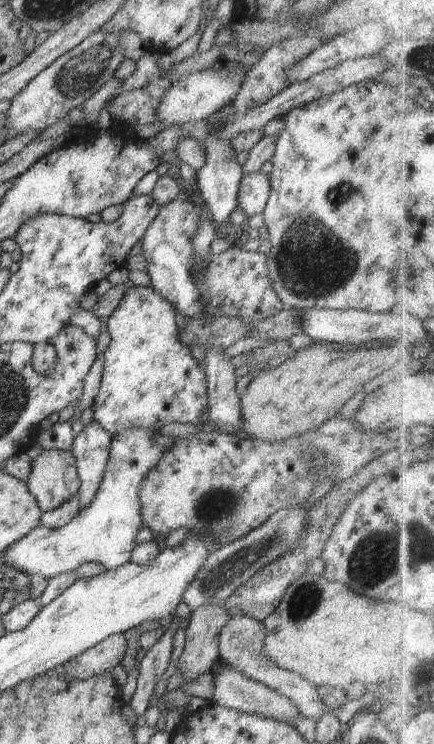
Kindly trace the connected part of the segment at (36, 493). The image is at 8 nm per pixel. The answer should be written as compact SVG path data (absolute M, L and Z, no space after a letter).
M43 449L31 462L26 486L41 512L68 502L79 492L79 476L70 451Z

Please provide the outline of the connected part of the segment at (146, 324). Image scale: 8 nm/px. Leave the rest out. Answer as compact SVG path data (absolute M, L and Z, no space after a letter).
M150 285L146 287L130 287L124 293L116 310L107 318L106 324L108 325L108 332L110 333L110 343L103 352L104 365L100 388L92 406L94 411L93 420L99 422L104 427L104 430L107 430L111 436L121 433L123 430L128 430L130 427L148 427L149 429L159 431L161 428L164 428L166 424L172 424L172 422L192 422L197 425L199 416L207 409L207 380L205 374L200 370L198 363L192 357L190 348L178 340L177 330L179 320L180 318L175 308L165 298L162 298Z

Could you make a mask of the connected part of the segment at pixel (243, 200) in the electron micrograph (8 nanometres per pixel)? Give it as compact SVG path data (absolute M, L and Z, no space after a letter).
M262 172L243 174L237 192L237 206L240 206L248 217L260 214L267 205L269 190L269 177Z

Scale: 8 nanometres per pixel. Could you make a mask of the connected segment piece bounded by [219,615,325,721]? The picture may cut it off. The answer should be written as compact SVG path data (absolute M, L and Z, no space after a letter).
M250 615L231 617L219 634L220 659L234 670L242 673L246 678L265 684L268 688L289 698L296 705L301 715L314 721L318 720L325 713L325 710L323 710L323 702L316 692L316 686L304 680L300 675L276 666L265 655L265 636L264 625L254 617Z

